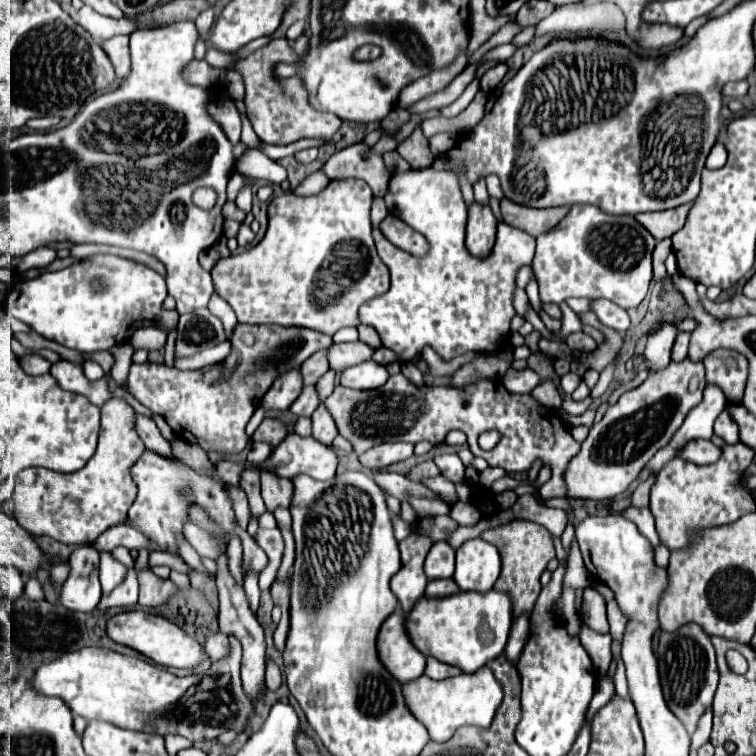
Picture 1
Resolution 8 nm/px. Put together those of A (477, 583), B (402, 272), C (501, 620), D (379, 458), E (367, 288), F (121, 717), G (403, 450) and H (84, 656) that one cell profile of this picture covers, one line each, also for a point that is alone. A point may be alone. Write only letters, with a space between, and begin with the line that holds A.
A
B
C
D G
E
F H

